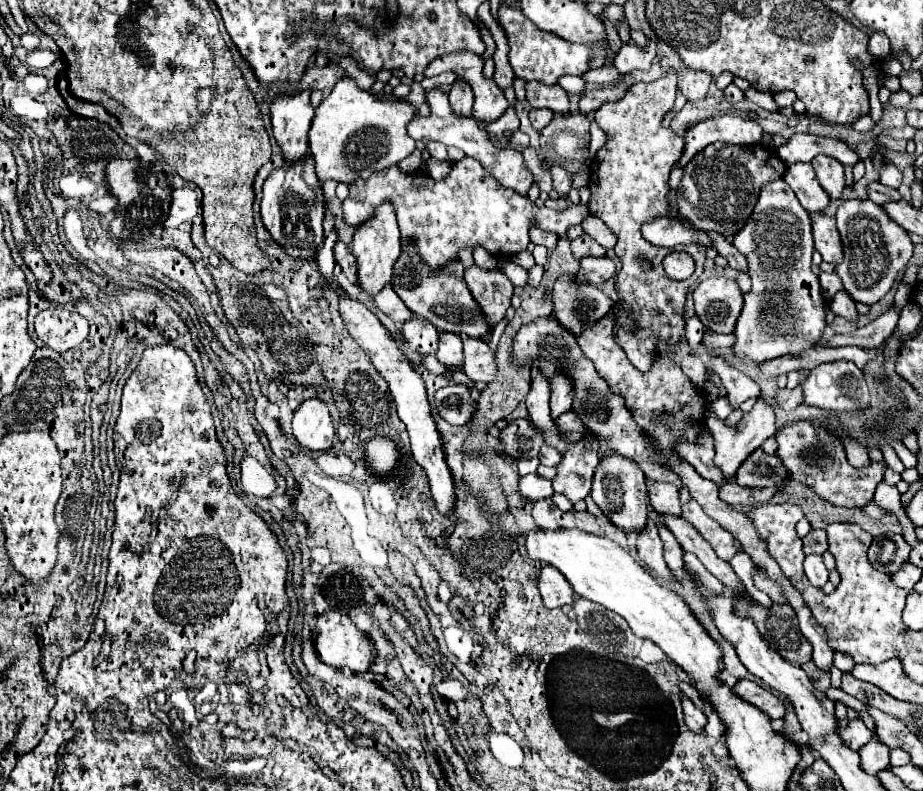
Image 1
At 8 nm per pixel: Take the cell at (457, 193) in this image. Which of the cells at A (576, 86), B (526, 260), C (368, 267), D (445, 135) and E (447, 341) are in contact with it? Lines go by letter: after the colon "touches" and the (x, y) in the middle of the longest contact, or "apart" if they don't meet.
A: apart
B: touches (517, 252)
C: touches (395, 218)
D: touches (494, 177)
E: apart

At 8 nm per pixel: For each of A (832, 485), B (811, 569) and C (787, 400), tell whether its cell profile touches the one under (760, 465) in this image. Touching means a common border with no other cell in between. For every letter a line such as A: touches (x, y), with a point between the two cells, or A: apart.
A: touches (782, 464)
B: apart
C: apart

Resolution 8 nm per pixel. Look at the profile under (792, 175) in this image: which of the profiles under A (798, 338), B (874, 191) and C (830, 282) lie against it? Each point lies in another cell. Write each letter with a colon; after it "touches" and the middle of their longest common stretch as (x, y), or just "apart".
A: touches (795, 195)
B: apart
C: apart

